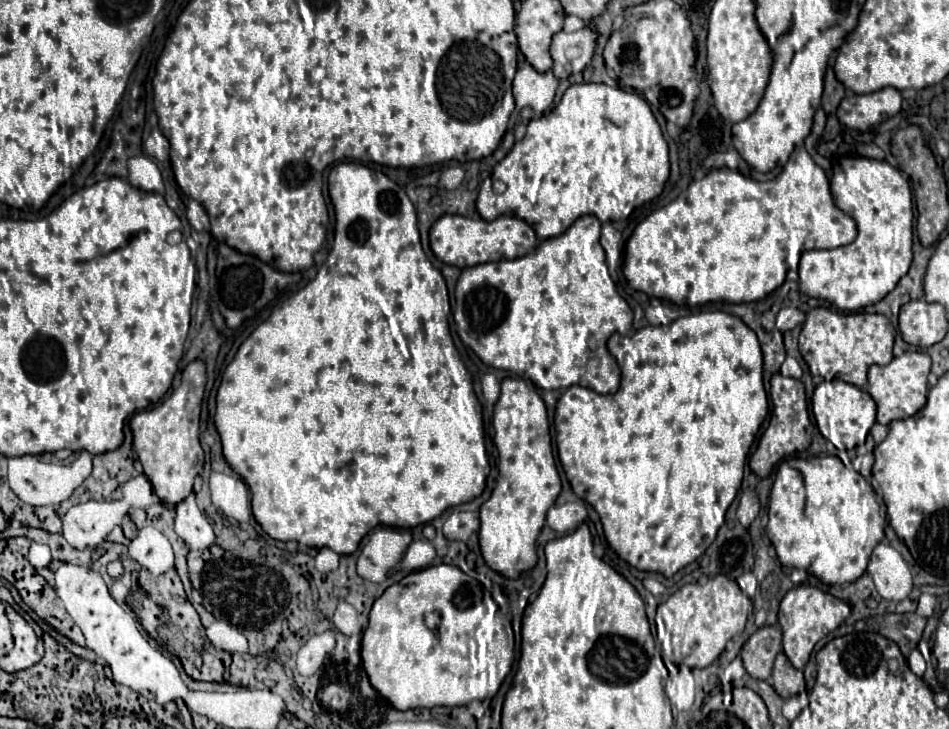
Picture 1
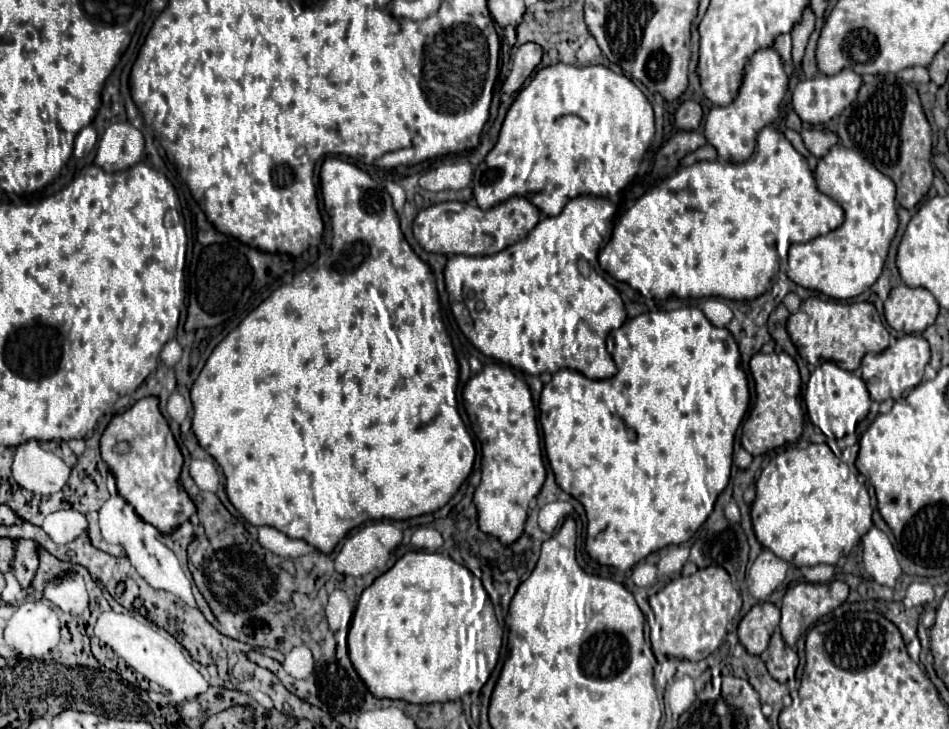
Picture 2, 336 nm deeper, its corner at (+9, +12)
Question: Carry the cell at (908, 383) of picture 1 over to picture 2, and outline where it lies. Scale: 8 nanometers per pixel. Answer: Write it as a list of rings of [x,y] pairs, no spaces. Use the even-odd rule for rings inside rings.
[[[907,334],[899,338],[893,346],[889,346],[881,354],[865,354],[861,362],[861,370],[863,370],[863,380],[867,384],[871,400],[883,402],[887,398],[899,398],[903,396],[905,390],[911,390],[913,386],[917,386],[923,380],[923,370],[929,362],[929,356],[931,354],[929,354],[927,340],[915,334]]]

